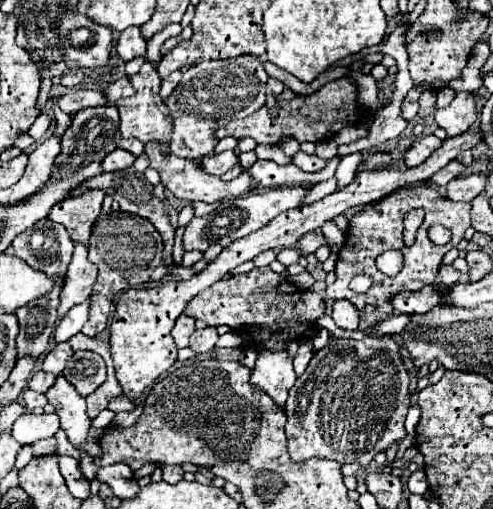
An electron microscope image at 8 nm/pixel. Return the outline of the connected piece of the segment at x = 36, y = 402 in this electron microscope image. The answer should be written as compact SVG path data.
M26 389L26 391L22 393L22 399L24 399L24 405L26 405L28 409L44 407L44 405L48 403L46 395L42 395L42 393L36 393L36 391L32 391L32 389Z

